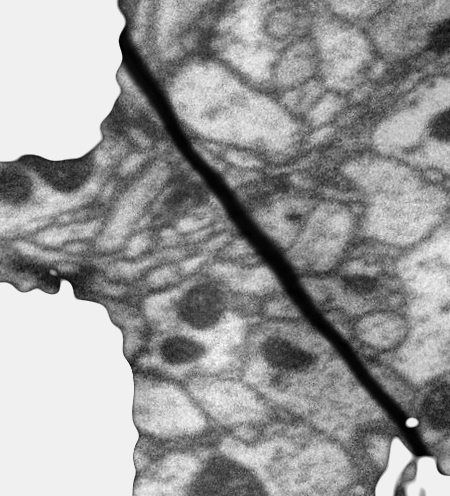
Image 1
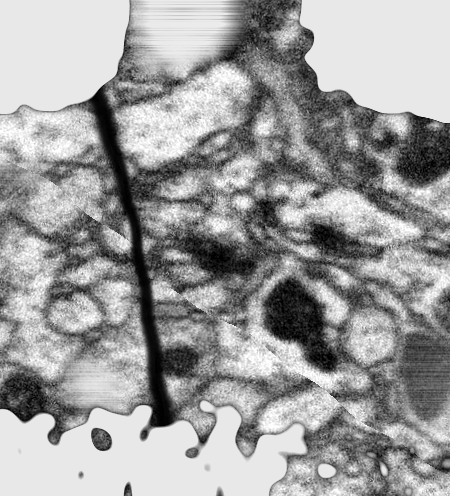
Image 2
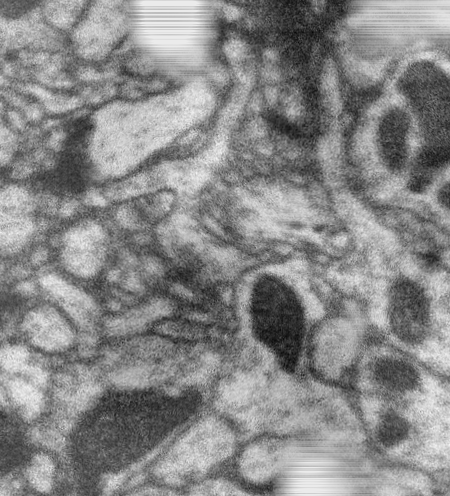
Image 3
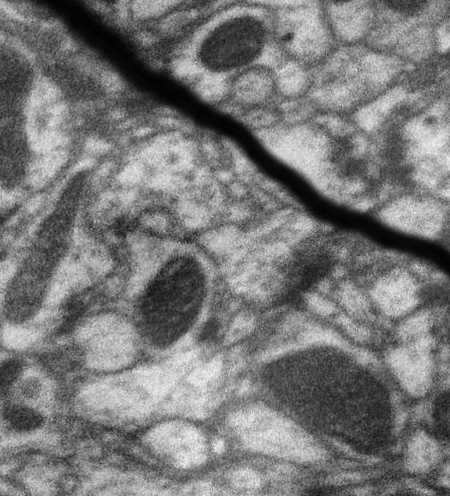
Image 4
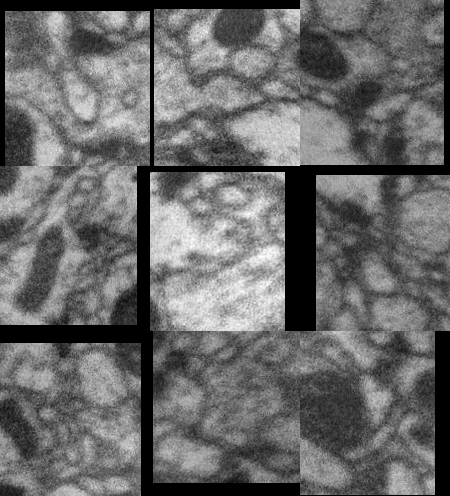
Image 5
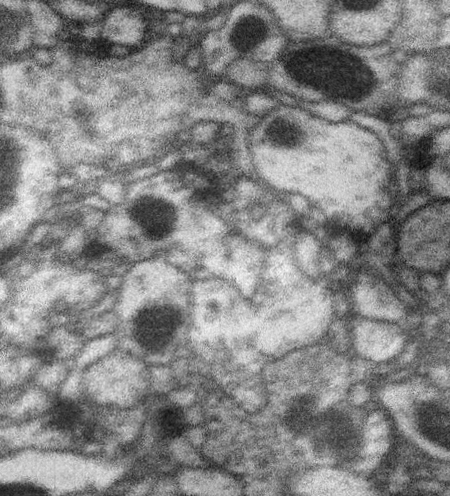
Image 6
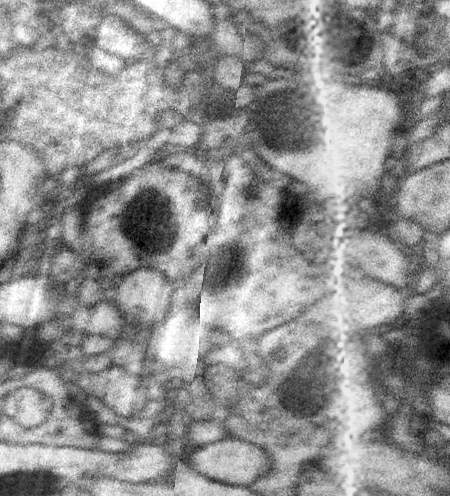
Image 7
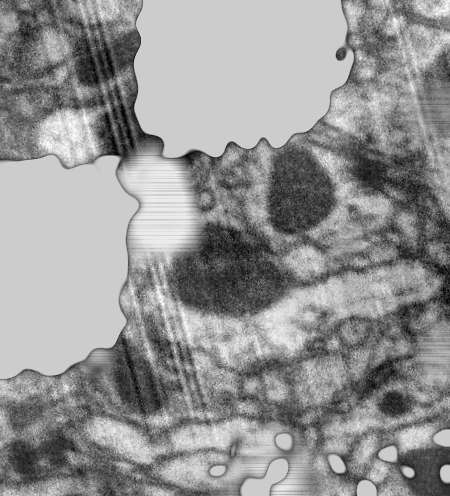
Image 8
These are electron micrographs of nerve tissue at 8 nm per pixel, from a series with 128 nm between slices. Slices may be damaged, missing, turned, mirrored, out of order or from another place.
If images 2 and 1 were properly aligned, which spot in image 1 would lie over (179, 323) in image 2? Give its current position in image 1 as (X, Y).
(282, 325)

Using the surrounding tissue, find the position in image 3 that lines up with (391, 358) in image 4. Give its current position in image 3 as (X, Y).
(57, 394)

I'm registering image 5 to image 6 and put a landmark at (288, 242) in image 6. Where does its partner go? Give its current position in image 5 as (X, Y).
(268, 227)

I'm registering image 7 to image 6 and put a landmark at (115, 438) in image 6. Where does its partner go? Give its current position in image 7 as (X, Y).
(112, 439)

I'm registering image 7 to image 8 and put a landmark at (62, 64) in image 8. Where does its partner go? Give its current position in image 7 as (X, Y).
(387, 42)

